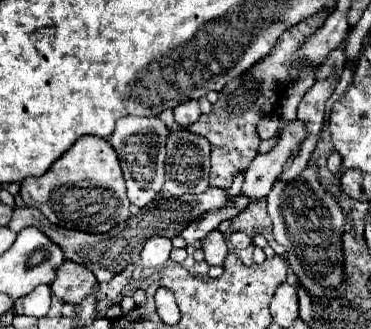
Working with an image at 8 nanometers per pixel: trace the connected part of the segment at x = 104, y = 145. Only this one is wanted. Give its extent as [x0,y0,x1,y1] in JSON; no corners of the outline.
[21,136,129,234]

